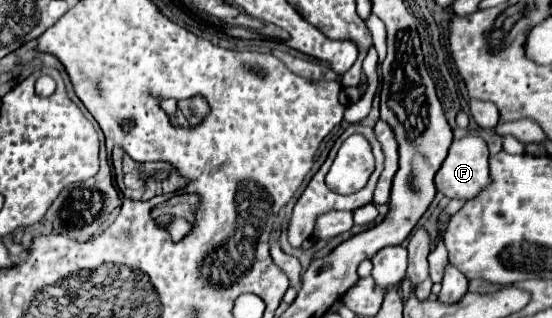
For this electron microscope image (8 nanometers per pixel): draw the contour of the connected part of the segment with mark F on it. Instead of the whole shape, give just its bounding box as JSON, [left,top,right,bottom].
[434,135,490,199]

